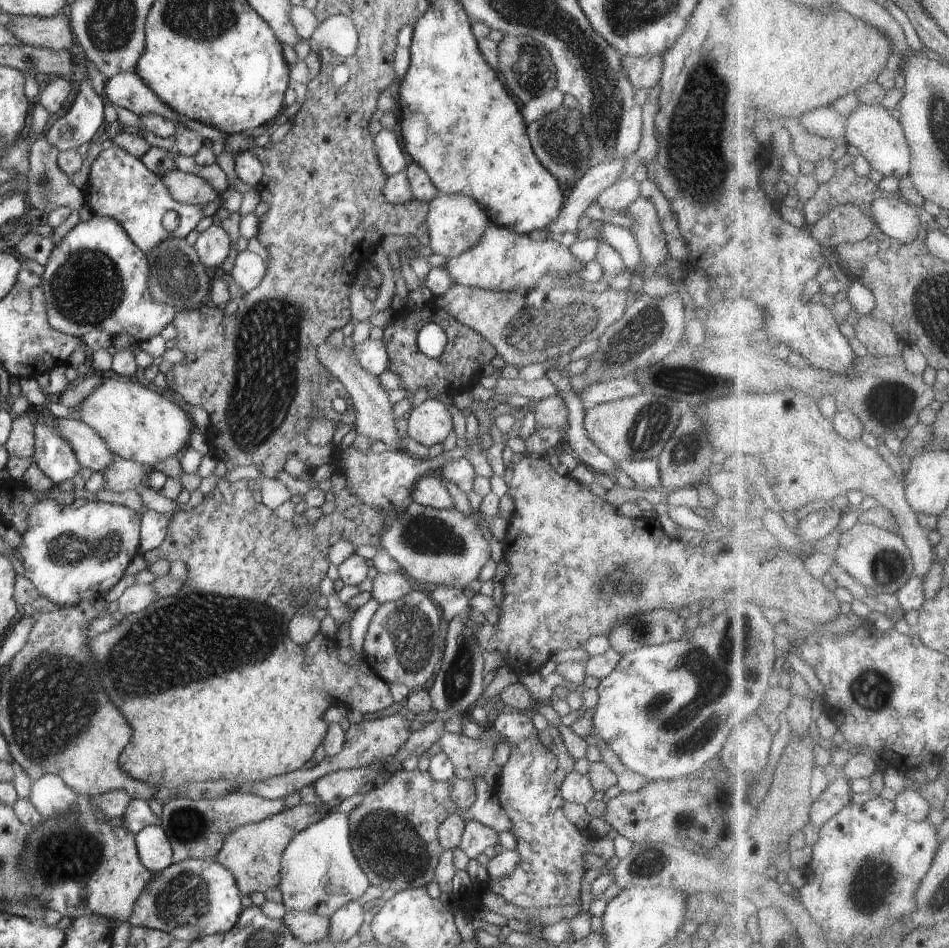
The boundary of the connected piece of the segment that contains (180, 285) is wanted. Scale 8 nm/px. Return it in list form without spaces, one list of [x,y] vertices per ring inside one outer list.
[[[168,237],[146,253],[150,274],[148,288],[156,302],[174,306],[177,311],[194,310],[210,299],[210,286],[213,281],[206,274],[206,267],[198,260],[196,250],[184,239]]]

